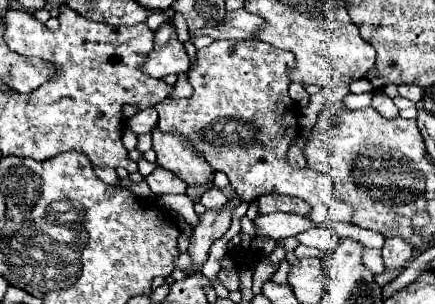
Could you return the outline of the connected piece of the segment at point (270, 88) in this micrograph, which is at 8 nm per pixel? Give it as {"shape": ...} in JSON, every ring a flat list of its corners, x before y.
{"shape":[[214,41,196,53,196,59,188,69,188,81,194,87,194,95,188,99,166,99,156,105,160,115,158,129,164,133,180,133,194,151,208,159,214,171,224,171,228,175,232,187,246,203,268,193,294,195,312,205,312,221,326,225,334,221,350,223,350,207,326,191,326,175,312,169,298,169,288,163,288,149,294,145,294,139,300,137,298,113,294,115,294,101,290,101,288,95,288,71,292,67,294,57,290,51,272,47,264,41]]}

